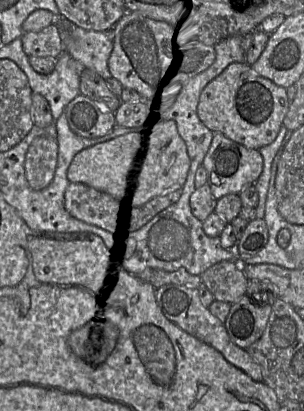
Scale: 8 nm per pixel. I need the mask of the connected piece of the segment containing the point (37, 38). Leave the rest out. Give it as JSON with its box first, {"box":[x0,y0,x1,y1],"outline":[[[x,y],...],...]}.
{"box":[21,24,65,60],"outline":[[[51,24],[38,32],[25,32],[21,41],[28,57],[49,57],[57,60],[65,52],[62,29],[57,24]]]}

